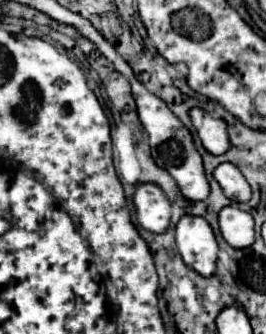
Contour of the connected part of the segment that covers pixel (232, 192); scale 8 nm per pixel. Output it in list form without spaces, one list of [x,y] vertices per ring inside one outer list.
[[[221,163],[213,171],[213,177],[221,185],[225,197],[233,203],[249,201],[249,183],[245,181],[245,177],[241,177],[241,171],[233,163]]]

